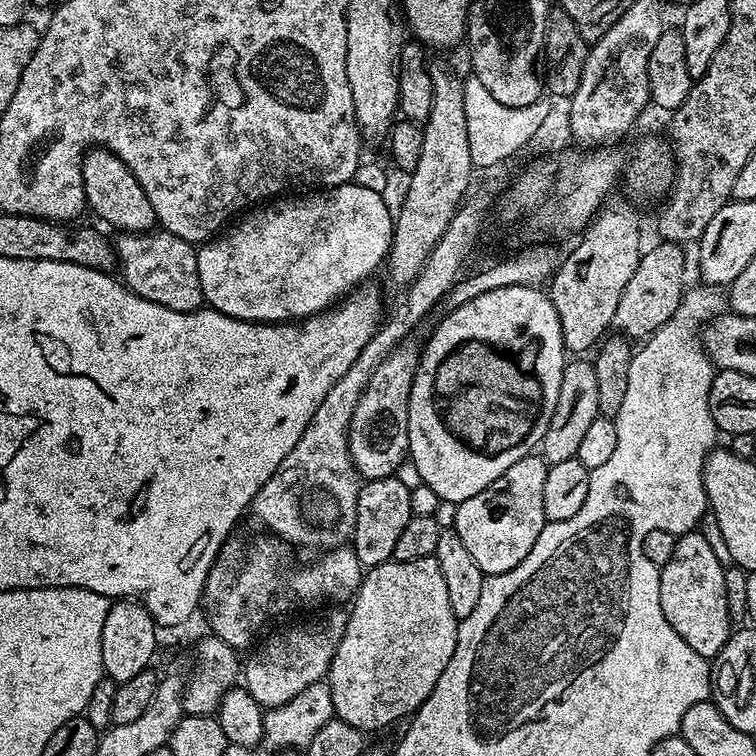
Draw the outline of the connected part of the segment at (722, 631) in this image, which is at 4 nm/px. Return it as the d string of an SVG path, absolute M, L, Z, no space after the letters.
M698 530L683 533L677 539L670 562L660 569L660 601L666 622L674 626L686 646L709 658L719 654L734 631L734 621L726 606L724 570L725 565L718 562L710 542Z

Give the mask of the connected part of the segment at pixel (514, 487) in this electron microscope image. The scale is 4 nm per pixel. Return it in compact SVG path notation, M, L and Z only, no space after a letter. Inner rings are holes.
M540 454L522 458L518 462L514 462L514 466L510 466L510 470L506 470L506 474L502 474L502 478L490 482L490 486L486 486L486 490L482 490L474 498L466 498L461 504L455 505L454 531L458 534L458 538L462 538L466 550L470 550L474 562L478 562L478 566L484 571L485 576L514 570L514 566L518 566L518 562L522 562L522 558L526 558L526 554L530 554L538 534L544 529L546 523L542 510L542 489L549 467L549 463Z

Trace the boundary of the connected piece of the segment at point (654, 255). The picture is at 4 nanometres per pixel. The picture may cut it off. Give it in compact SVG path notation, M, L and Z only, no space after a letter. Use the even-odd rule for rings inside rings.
M656 242L649 252L647 249L641 255L638 270L634 270L630 282L626 282L626 290L622 290L622 299L618 301L618 314L612 319L612 328L617 333L636 342L643 341L678 310L686 291L683 250L679 243Z

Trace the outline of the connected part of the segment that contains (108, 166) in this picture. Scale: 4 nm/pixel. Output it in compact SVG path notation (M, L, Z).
M93 146L84 154L82 162L82 180L84 198L87 207L100 220L105 220L117 233L150 232L157 227L156 211L150 206L150 198L142 190L138 178L113 152L99 146Z

